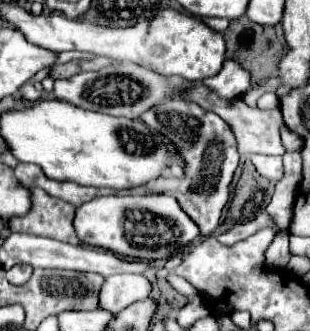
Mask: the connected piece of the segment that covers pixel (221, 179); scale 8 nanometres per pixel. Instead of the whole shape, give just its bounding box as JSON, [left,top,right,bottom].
[120,99,238,235]

